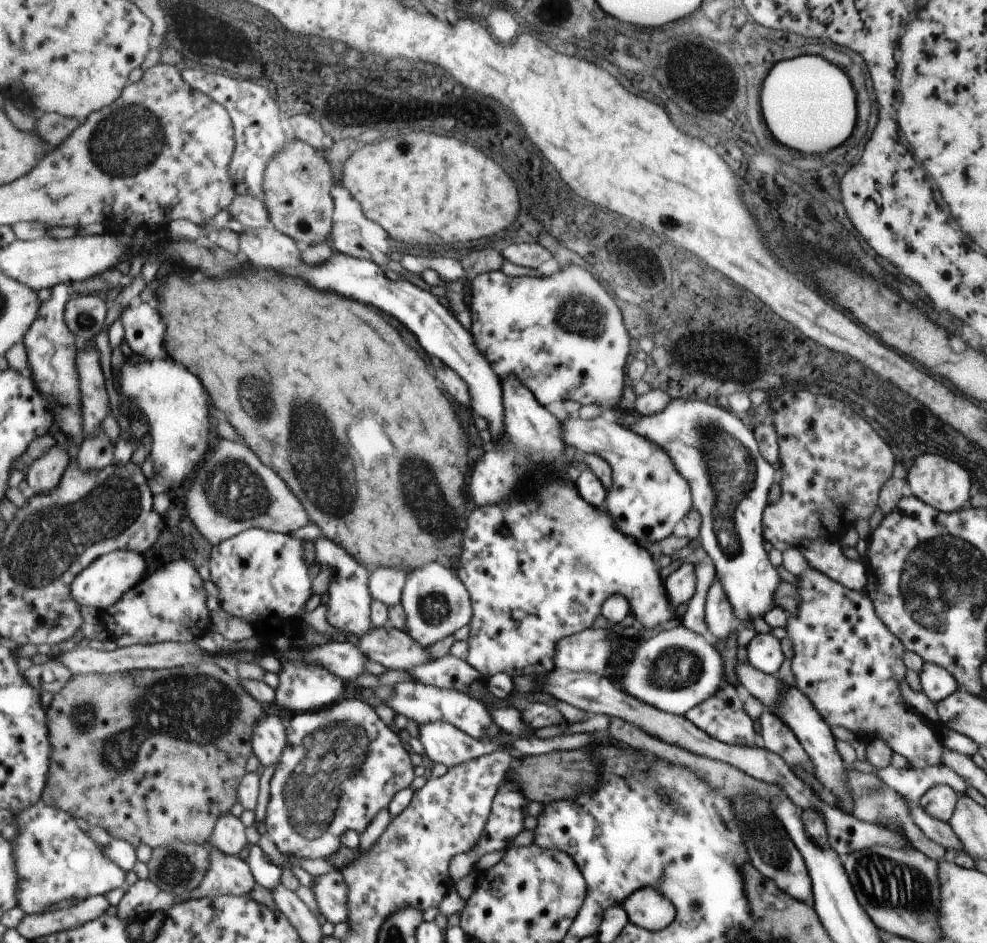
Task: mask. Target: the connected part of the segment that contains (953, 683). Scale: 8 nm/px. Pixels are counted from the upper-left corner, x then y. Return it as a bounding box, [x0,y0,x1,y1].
[919,661,959,704]

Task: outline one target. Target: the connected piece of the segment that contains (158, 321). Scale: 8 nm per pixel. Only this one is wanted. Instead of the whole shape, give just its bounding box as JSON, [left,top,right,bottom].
[123,302,166,360]

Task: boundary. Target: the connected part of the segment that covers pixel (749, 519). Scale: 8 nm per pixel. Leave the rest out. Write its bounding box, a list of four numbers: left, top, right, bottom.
[629,399,782,623]

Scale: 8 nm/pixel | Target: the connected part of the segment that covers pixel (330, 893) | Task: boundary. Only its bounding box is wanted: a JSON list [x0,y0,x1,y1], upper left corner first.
[313,869,350,924]

